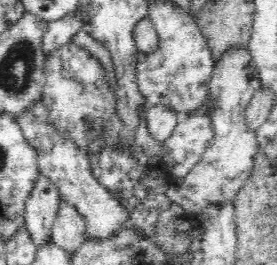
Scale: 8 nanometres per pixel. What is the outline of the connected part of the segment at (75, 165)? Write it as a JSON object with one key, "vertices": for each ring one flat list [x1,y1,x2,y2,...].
{"vertices":[[42,101,37,102,33,109,25,110,25,113,16,119,27,144,37,151,39,157,39,170,43,173,59,191,60,198,67,200,77,208,77,212,83,215,86,225,86,235,94,241,101,241,107,236,117,233,118,229,129,225,127,208,121,203,119,194,109,194,99,180,91,172,88,155,74,145,64,133,58,130,49,120,49,113]]}

